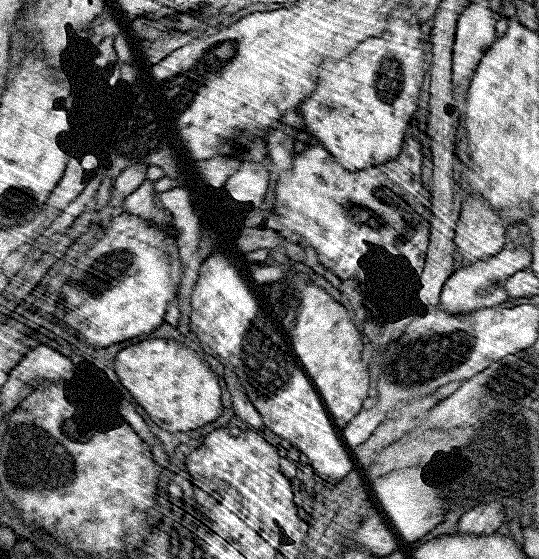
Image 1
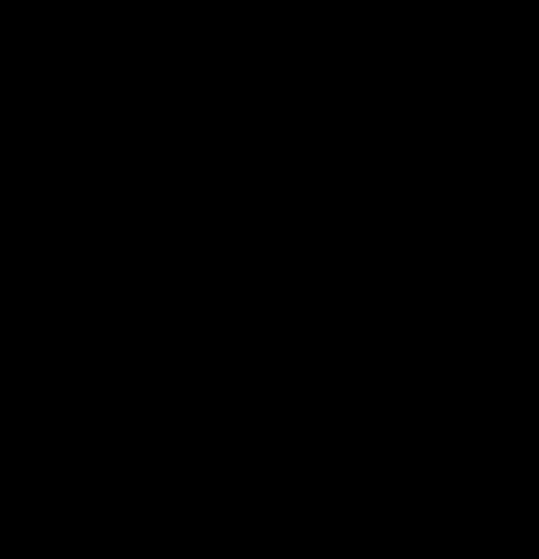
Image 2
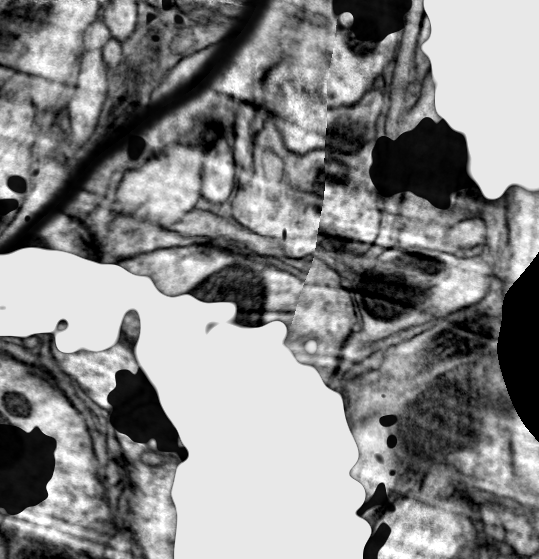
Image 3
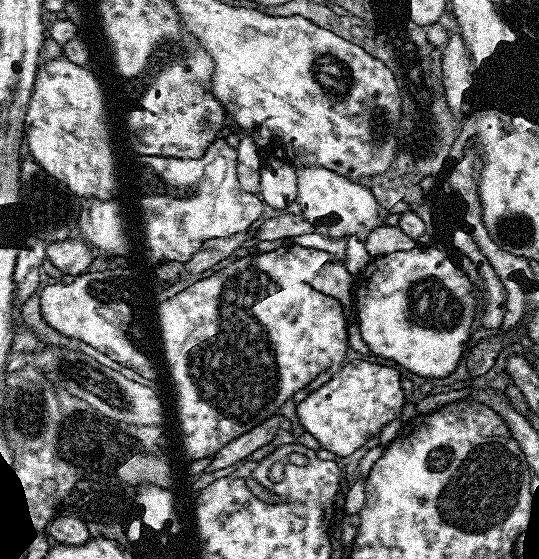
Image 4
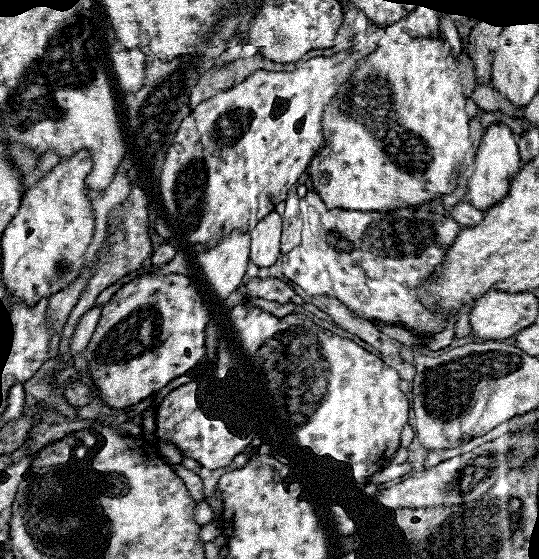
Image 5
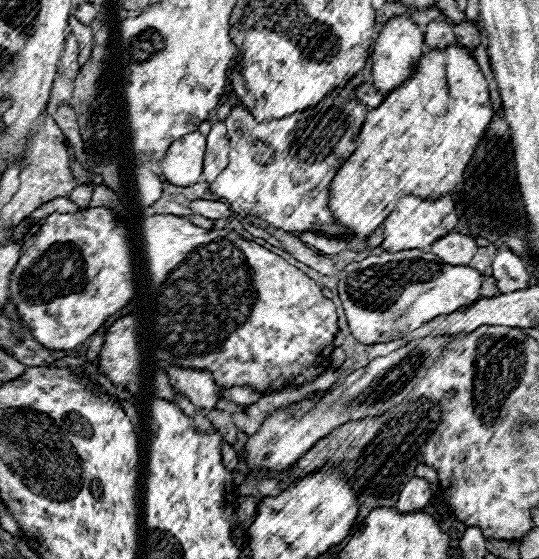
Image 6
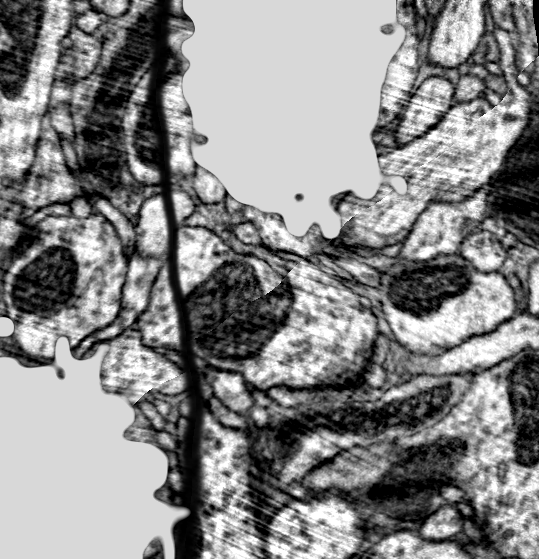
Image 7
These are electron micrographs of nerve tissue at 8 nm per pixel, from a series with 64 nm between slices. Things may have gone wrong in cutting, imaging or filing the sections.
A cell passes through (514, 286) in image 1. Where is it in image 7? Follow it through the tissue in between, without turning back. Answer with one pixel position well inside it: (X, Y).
(484, 251)

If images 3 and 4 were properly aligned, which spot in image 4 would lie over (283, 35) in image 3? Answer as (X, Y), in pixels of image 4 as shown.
(200, 64)

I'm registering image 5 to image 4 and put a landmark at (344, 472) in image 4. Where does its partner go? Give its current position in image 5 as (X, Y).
(213, 486)

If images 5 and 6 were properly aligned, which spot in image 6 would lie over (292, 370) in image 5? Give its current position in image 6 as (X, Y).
(224, 272)

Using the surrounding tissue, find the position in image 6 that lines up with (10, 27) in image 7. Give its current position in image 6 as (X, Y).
(10, 24)

